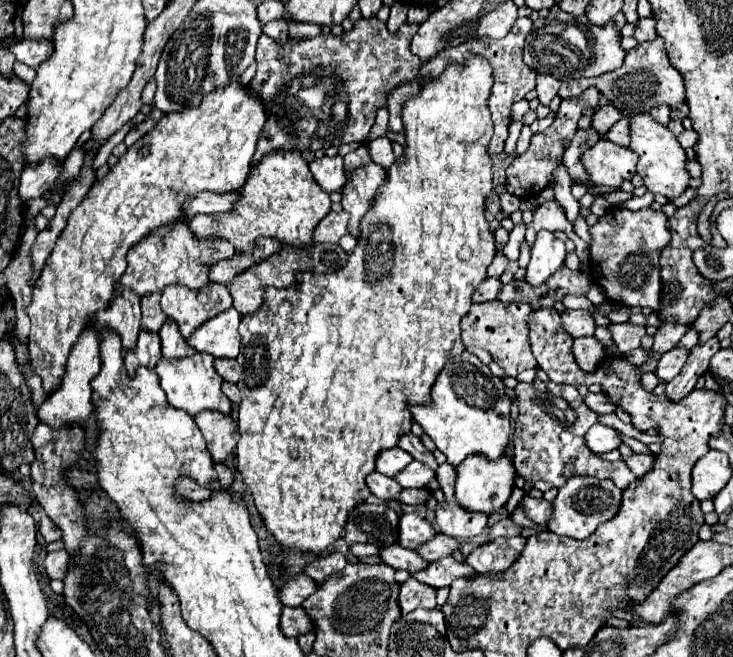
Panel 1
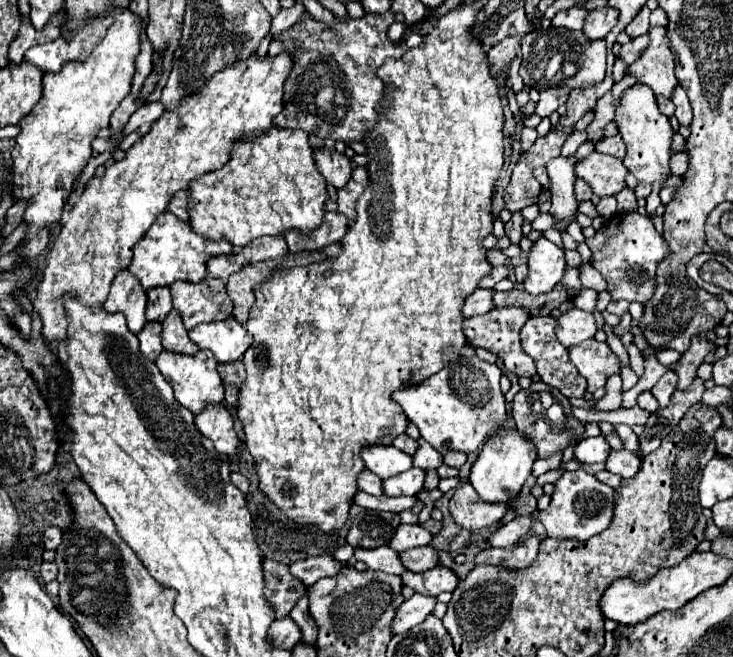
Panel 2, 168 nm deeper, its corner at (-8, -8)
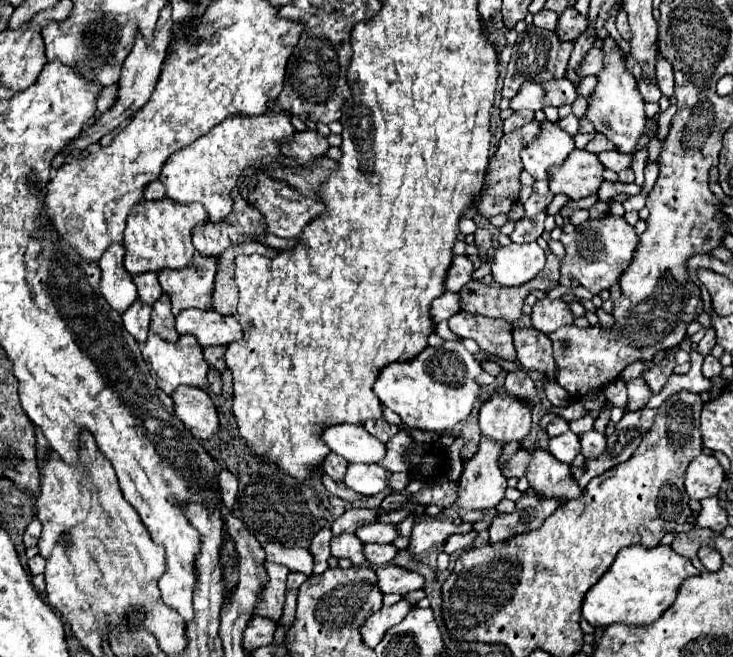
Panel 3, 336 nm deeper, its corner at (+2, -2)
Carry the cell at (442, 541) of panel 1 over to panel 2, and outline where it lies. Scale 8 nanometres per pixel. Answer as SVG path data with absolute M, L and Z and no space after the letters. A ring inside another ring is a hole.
M430 545L426 547L416 547L416 549L408 549L400 553L402 563L410 569L410 571L430 571L432 567L436 567L438 561L438 551Z

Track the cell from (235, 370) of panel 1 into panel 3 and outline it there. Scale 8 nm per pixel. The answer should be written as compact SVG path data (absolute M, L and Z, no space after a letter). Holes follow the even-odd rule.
M210 347L210 349L204 349L204 359L210 367L218 369L220 373L226 371L226 361L224 361L224 353L226 353L226 347Z

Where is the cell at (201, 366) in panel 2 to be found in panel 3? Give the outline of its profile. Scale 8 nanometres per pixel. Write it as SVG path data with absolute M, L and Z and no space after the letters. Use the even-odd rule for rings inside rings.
M148 333L148 339L142 347L142 357L144 361L148 363L150 361L150 367L152 371L156 373L156 381L158 381L158 387L170 395L178 385L194 385L194 387L206 387L206 371L208 371L208 363L204 361L202 357L202 347L198 345L196 337L190 337L190 333L186 335L180 335L178 341L170 343L170 341L164 341L160 339L156 333Z

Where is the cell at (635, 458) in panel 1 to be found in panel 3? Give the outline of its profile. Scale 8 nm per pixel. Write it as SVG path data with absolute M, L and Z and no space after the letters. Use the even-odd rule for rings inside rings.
M586 431L586 433L580 433L580 445L582 445L582 455L586 459L590 457L598 457L600 453L604 453L606 449L606 435L598 433L598 431Z

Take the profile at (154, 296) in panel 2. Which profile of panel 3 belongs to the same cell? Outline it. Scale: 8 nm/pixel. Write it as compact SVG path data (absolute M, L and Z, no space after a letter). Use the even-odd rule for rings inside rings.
M154 273L136 275L136 277L134 277L134 283L136 283L136 287L138 287L138 297L140 297L144 303L148 303L148 305L152 305L152 303L162 295L162 287L160 287L160 283L158 283L158 279L156 279Z

